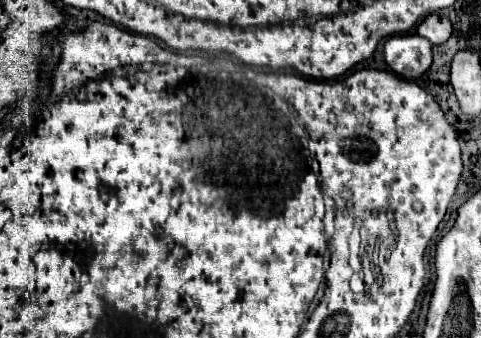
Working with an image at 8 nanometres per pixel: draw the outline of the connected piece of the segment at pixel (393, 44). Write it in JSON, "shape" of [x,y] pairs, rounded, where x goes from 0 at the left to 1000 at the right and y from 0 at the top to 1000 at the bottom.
{"shape":[[[869,101],[815,107],[798,136],[802,189],[836,231],[873,231],[898,189],[898,130]]]}

